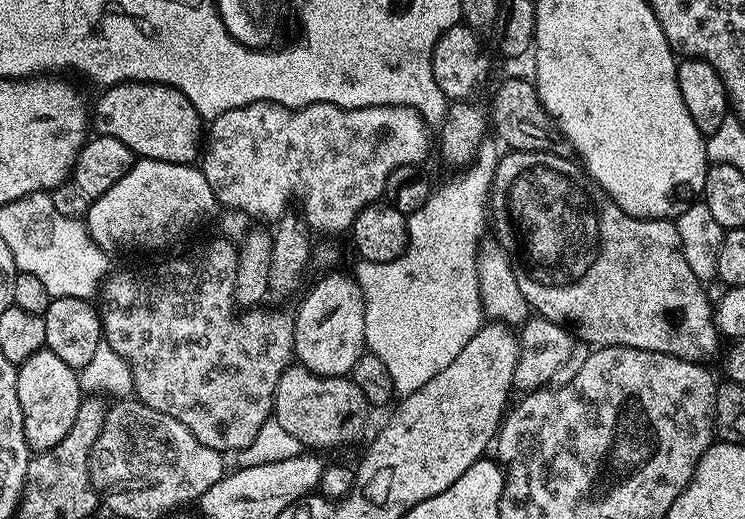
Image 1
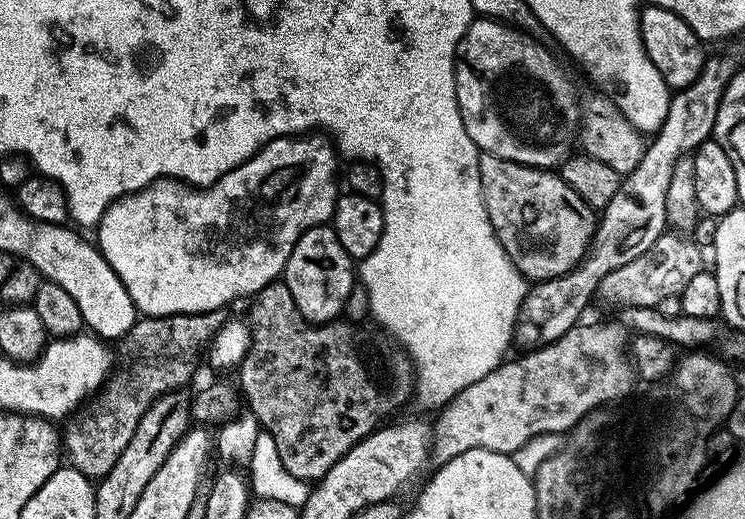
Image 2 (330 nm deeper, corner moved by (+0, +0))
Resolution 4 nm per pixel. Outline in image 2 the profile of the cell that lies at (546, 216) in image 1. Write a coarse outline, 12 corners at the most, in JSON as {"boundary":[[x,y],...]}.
{"boundary":[[484,154],[490,226],[525,280],[583,260],[598,216],[559,174]]}

